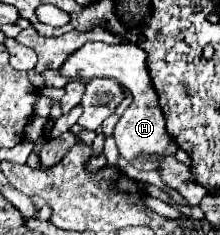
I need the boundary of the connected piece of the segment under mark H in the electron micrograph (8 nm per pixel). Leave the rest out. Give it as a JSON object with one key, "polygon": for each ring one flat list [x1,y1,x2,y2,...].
{"polygon":[[87,42,85,48,79,48,73,56,65,60,61,66,61,74,69,80,91,80,99,76,113,78,123,86,129,88,133,94,133,104,127,108,127,112,121,116,119,124,115,126,115,140,117,148,123,158,127,158,133,166,139,170,157,170,157,160,143,160,141,154,157,154,157,156,169,156,177,152,177,144,169,140,169,134,165,132,165,116,159,108,159,96,157,90,151,84,151,78,147,74,145,64,147,52,137,48,135,44,103,44,103,42]]}

